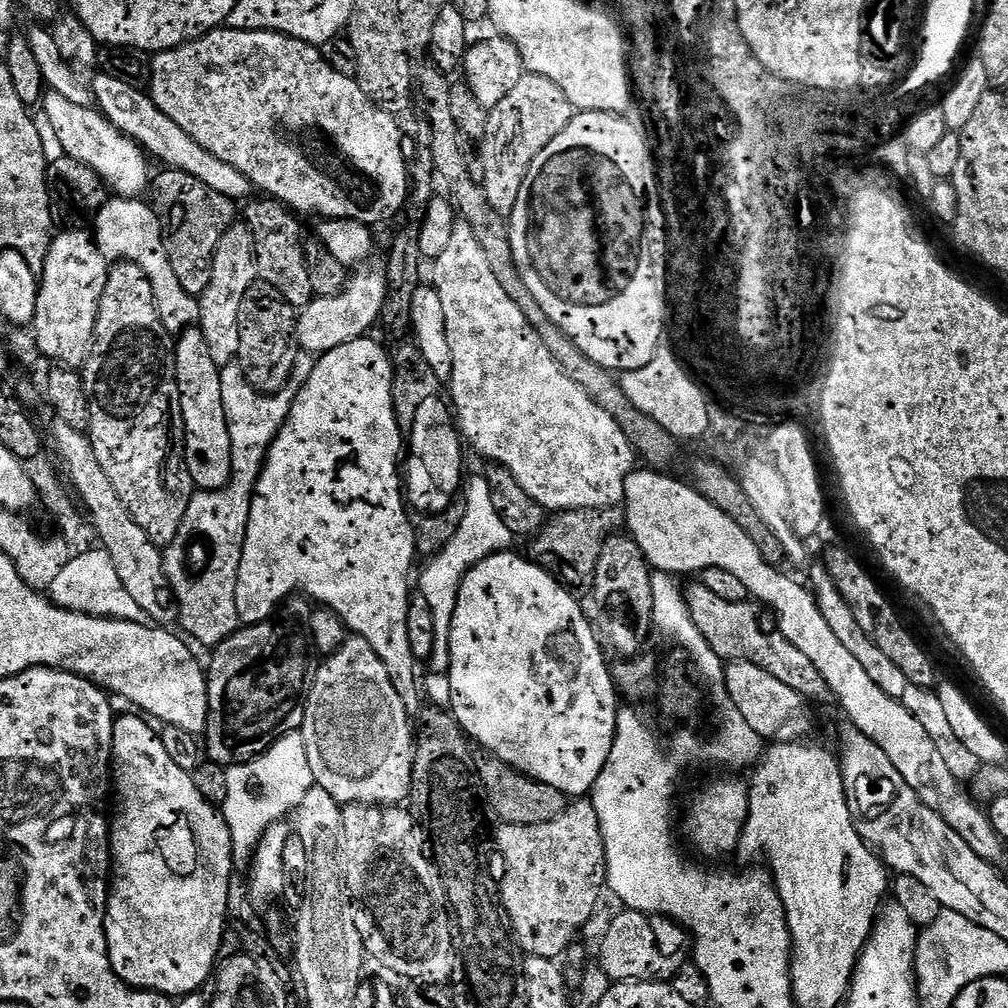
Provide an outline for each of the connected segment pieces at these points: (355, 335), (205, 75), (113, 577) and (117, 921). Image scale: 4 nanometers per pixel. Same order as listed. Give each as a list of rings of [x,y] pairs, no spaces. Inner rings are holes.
[[[371,264],[361,265],[350,275],[345,288],[336,295],[315,297],[297,315],[296,334],[297,345],[301,351],[306,351],[315,356],[321,356],[348,341],[354,341],[365,337],[367,332],[376,322],[381,319],[381,310],[388,292],[388,282],[385,271],[381,268],[374,268]]]
[[[221,26],[182,46],[155,53],[152,56],[152,76],[148,80],[146,91],[154,106],[162,110],[162,114],[166,114],[166,118],[170,118],[174,126],[180,126],[194,142],[198,142],[202,150],[208,150],[210,154],[214,154],[214,158],[234,166],[234,170],[238,170],[252,183],[253,189],[260,191],[261,188],[265,197],[280,201],[293,213],[313,212],[316,218],[356,220],[367,226],[375,226],[374,224],[380,224],[391,216],[399,217],[405,211],[405,204],[408,203],[410,164],[402,156],[403,135],[396,125],[397,117],[378,107],[353,77],[338,74],[338,70],[331,68],[315,44],[307,44],[281,32],[251,32]]]
[[[93,546],[89,552],[81,556],[73,555],[62,566],[58,578],[54,578],[50,589],[50,599],[53,604],[71,612],[81,612],[91,616],[99,616],[106,620],[129,620],[135,624],[148,624],[146,610],[130,598],[126,586],[122,586],[122,578],[118,578],[118,570],[114,570],[114,562],[108,551],[99,546]]]
[[[143,715],[116,716],[114,722],[114,734],[112,735],[112,771],[111,783],[114,785],[114,815],[110,820],[110,851],[112,854],[112,866],[110,869],[110,887],[108,889],[108,909],[104,915],[104,929],[106,930],[106,942],[108,943],[108,957],[112,963],[112,969],[118,974],[118,978],[131,988],[139,988],[146,992],[161,992],[163,996],[183,998],[189,994],[201,991],[204,983],[209,983],[214,969],[222,956],[224,943],[224,929],[229,923],[228,917],[228,887],[232,884],[232,843],[230,842],[230,830],[226,826],[223,815],[198,792],[192,781],[192,773],[182,770],[167,754],[160,741],[160,732],[149,723]]]

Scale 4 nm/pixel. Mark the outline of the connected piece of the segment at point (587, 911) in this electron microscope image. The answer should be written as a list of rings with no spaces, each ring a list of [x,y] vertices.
[[[576,798],[569,803],[568,808],[554,822],[542,822],[538,826],[514,826],[513,824],[500,824],[494,832],[494,844],[498,849],[498,856],[504,859],[504,881],[499,881],[500,900],[504,903],[506,914],[512,923],[512,935],[516,937],[516,942],[520,946],[521,953],[538,958],[550,958],[556,960],[563,957],[565,952],[577,939],[576,932],[580,932],[588,924],[588,919],[596,912],[596,903],[600,900],[600,895],[606,892],[608,882],[608,867],[606,866],[606,850],[604,849],[604,839],[602,838],[602,826],[598,822],[598,810],[594,810],[591,799]]]

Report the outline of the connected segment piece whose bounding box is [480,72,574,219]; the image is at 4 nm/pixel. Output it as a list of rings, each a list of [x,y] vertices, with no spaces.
[[[529,72],[519,79],[510,94],[489,109],[486,137],[480,145],[480,156],[485,167],[482,187],[495,213],[504,219],[511,217],[530,166],[538,154],[572,121],[573,115],[572,103],[557,83]]]

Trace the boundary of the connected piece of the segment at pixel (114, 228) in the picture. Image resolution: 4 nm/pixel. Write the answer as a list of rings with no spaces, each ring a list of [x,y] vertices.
[[[109,198],[100,211],[95,213],[96,232],[94,239],[98,250],[109,262],[125,260],[142,268],[142,274],[150,278],[150,286],[156,295],[156,305],[169,334],[179,334],[200,323],[200,301],[195,296],[182,290],[182,282],[174,274],[174,266],[170,266],[170,258],[166,254],[166,246],[162,238],[162,226],[158,222],[158,214],[151,203],[140,198]]]

